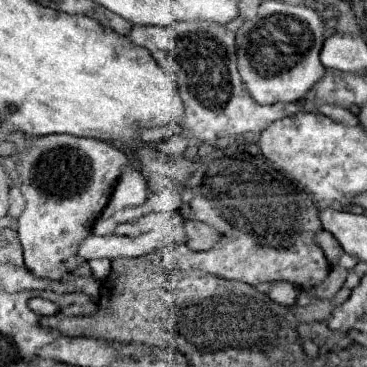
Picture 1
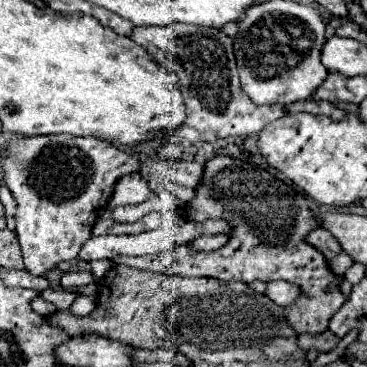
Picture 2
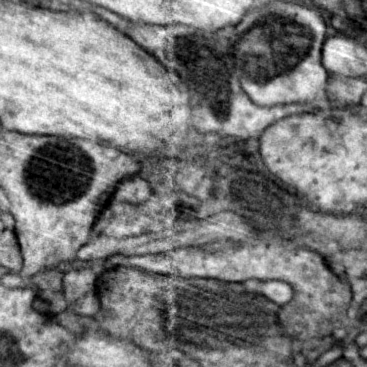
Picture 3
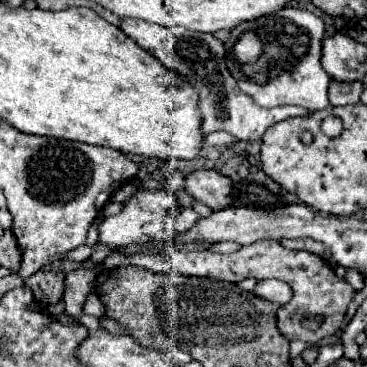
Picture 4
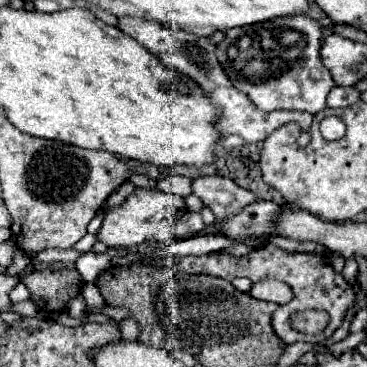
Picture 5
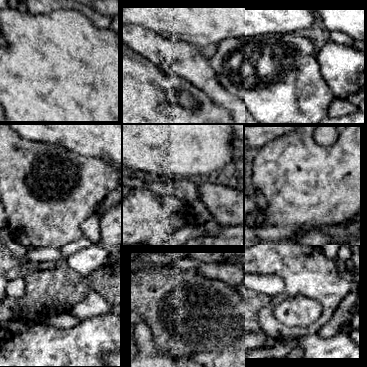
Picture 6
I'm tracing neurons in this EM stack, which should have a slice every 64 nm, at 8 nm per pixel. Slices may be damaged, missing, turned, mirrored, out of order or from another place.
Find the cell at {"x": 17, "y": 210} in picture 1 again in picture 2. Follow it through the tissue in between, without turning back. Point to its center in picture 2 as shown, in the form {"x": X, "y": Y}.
{"x": 6, "y": 195}

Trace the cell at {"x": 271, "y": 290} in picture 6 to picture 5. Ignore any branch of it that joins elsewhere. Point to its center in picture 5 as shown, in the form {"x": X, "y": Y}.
{"x": 277, "y": 292}

